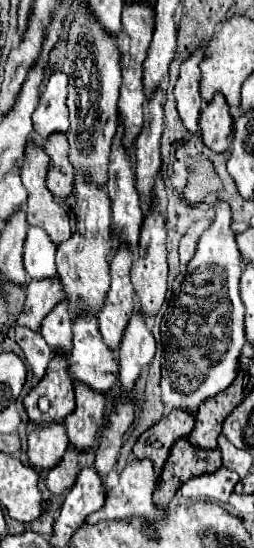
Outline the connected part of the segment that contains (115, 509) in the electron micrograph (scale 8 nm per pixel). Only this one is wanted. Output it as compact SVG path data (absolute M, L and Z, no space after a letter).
M149 458L131 460L119 478L119 484L107 492L101 510L87 516L87 524L97 524L101 520L117 520L143 516L151 518L155 514L155 504L151 500L157 486L157 476L153 472L153 462Z

